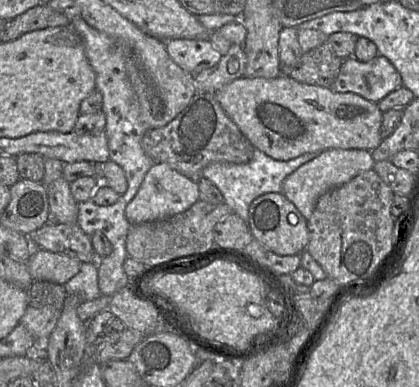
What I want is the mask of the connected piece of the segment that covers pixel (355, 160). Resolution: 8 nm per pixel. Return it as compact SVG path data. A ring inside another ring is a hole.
M327 149L313 160L300 166L285 178L282 193L308 220L315 208L318 198L334 187L340 186L358 174L372 169L375 161L371 151L365 149Z

